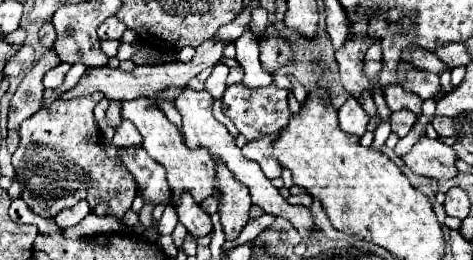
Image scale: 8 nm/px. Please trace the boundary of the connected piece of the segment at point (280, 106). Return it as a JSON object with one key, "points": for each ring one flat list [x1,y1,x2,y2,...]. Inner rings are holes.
{"points":[[238,82,226,88,222,96,222,112,234,122,234,126,246,140,256,140,266,134,274,134,282,130,284,124,288,124,292,114,288,108,288,94,290,90,282,90,276,84,264,88,246,88,242,82]]}

